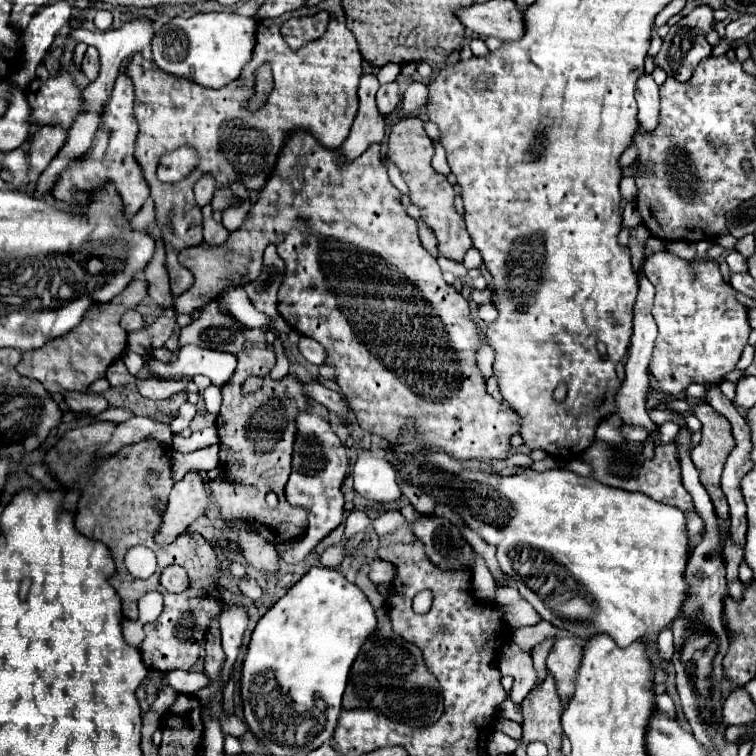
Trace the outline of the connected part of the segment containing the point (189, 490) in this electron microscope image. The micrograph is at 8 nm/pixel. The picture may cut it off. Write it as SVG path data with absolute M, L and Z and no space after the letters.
M188 472L180 482L174 484L170 492L168 508L160 528L154 534L154 542L158 546L168 546L172 540L184 534L196 518L204 516L204 512L208 510L208 502L208 482L202 480L198 472Z

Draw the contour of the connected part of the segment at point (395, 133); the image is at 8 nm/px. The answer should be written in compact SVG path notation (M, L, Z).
M414 114L400 118L390 132L390 146L388 146L388 160L392 164L398 166L398 170L402 172L404 182L410 188L410 204L420 208L420 218L426 222L428 228L434 230L436 238L438 238L438 250L442 256L454 260L454 262L462 262L464 254L472 248L472 240L466 232L464 226L464 218L456 212L454 208L454 198L456 192L452 188L452 184L446 180L446 176L438 174L432 168L432 157L434 156L434 142L428 138L428 134L422 128L422 120Z

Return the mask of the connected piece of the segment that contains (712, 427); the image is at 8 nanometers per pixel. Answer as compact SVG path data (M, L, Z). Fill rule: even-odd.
M698 404L694 408L694 414L698 416L698 420L702 422L702 440L700 444L690 452L690 458L694 462L694 466L698 468L700 472L700 480L702 480L702 486L708 490L710 498L712 498L712 504L714 504L714 510L716 510L716 516L720 520L726 520L728 518L728 502L724 498L724 492L720 488L720 476L722 476L722 468L724 468L724 462L728 458L728 454L732 452L732 448L736 446L734 438L732 438L732 430L730 430L730 422L718 414L710 404Z

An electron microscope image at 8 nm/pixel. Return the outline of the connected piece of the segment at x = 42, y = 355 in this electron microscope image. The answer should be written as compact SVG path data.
M134 280L110 302L92 304L82 316L82 322L74 330L70 330L66 336L50 340L38 350L24 352L22 360L16 364L16 370L26 378L42 382L50 394L68 392L68 390L86 392L94 380L104 378L108 366L116 358L124 356L128 332L122 330L120 318L126 310L136 308L136 304L146 296L146 290L148 290L148 284L144 280Z

